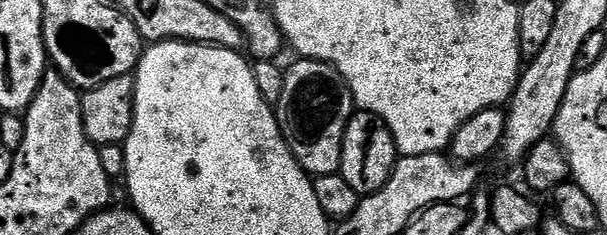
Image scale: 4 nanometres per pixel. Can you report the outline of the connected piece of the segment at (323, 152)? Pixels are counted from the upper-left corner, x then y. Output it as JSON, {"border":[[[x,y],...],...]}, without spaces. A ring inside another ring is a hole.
{"border":[[[308,59],[294,62],[293,66],[285,69],[283,95],[279,95],[279,103],[275,107],[277,122],[289,150],[306,173],[313,177],[331,175],[341,167],[343,135],[350,115],[355,112],[353,96],[333,66]]]}

